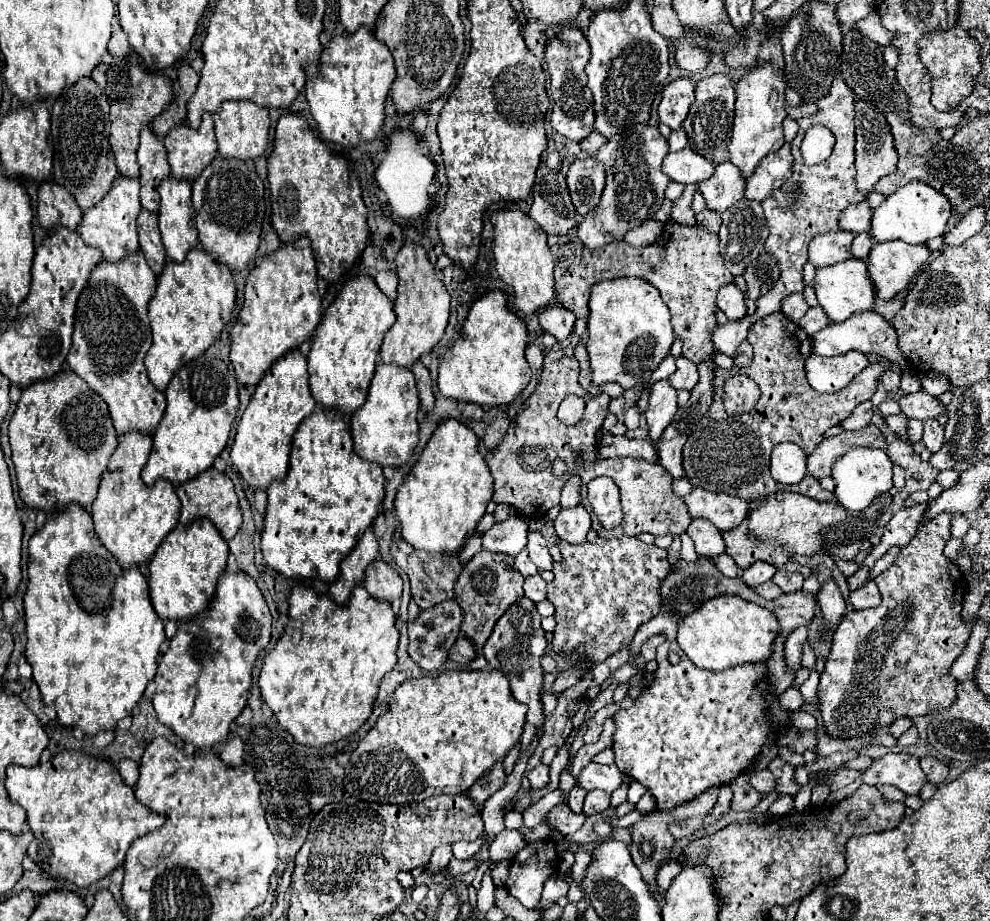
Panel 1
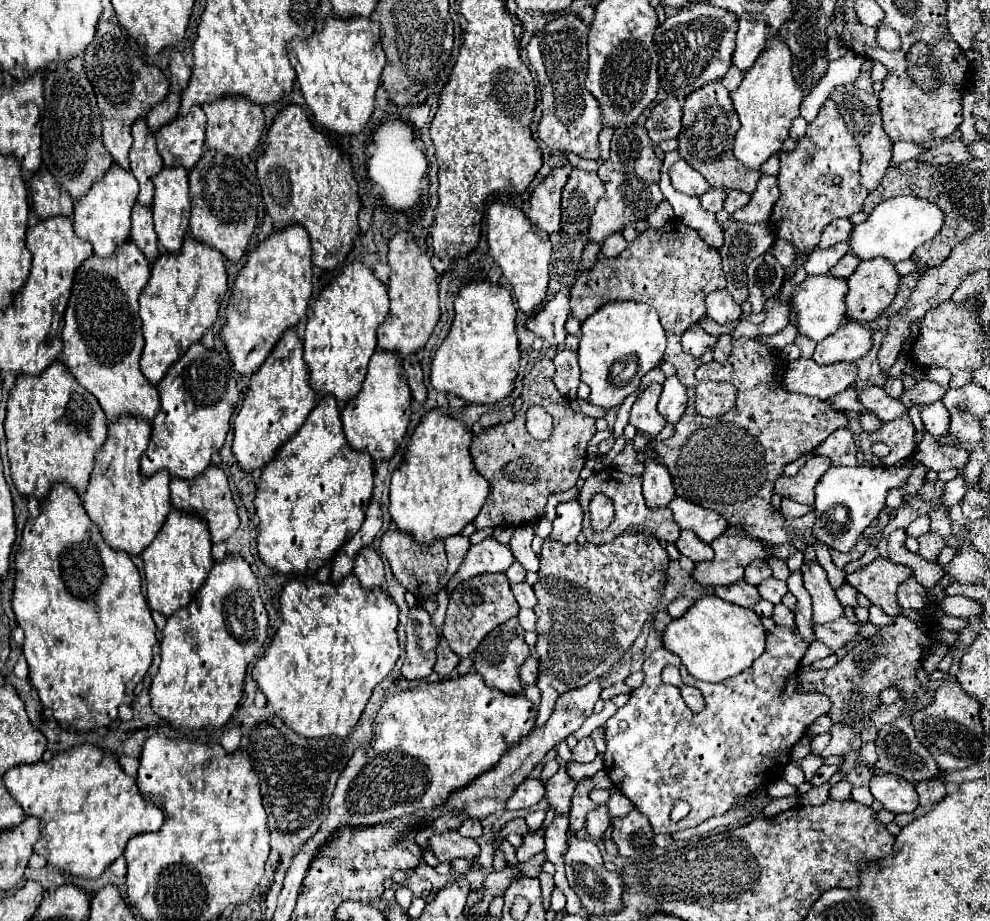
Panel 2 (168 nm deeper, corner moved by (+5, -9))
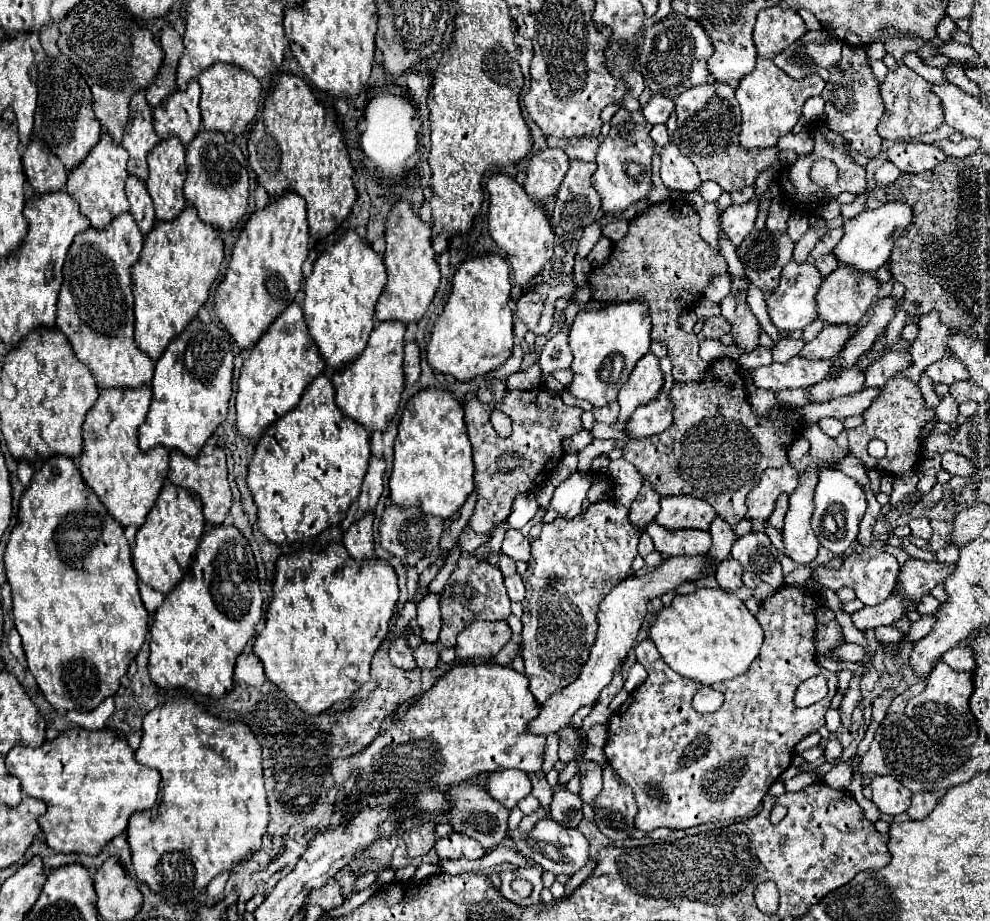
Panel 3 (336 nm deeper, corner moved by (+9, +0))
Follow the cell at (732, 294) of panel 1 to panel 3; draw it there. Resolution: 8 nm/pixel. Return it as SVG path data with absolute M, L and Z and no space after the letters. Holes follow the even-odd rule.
M724 274L724 276L718 276L718 278L714 278L710 282L710 286L706 288L704 296L708 300L712 300L712 302L720 302L728 292L730 292L730 276Z

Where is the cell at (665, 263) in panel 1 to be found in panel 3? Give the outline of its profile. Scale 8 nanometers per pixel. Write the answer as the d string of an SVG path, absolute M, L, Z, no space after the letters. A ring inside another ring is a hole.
M664 200L654 204L642 216L630 220L628 234L622 242L614 242L608 262L592 268L588 274L592 300L648 302L652 314L652 340L668 348L676 382L698 382L708 368L708 362L698 356L696 334L684 332L678 318L686 308L692 308L702 298L712 278L726 274L728 270L720 252L702 240L698 224L700 216L684 200Z

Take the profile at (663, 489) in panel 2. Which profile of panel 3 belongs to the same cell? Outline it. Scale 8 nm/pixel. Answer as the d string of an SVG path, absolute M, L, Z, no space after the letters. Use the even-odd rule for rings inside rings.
M644 484L640 488L638 498L632 502L630 520L634 522L634 526L640 526L640 532L642 532L646 524L656 518L658 510L660 510L660 494L654 490L652 484Z

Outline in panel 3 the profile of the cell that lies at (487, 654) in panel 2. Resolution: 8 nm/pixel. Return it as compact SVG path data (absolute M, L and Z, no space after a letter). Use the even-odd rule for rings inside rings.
M476 620L458 634L456 656L460 660L490 658L498 654L512 638L512 630L506 620L484 622Z

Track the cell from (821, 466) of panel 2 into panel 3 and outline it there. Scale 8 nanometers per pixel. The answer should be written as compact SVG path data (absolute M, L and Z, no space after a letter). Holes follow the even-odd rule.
M786 464L782 468L764 470L764 474L760 476L758 486L752 490L752 494L748 498L746 518L760 520L760 522L768 520L770 514L774 512L776 498L780 494L792 494L798 488L800 480L802 480L800 470L796 470L790 464Z

